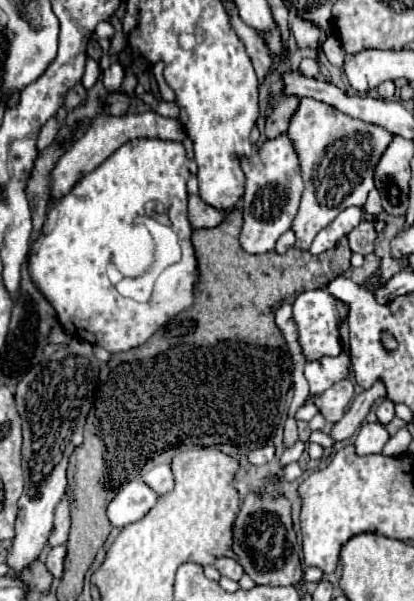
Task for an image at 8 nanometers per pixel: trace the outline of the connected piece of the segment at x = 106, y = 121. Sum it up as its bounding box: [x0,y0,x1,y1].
[50,111,186,201]

